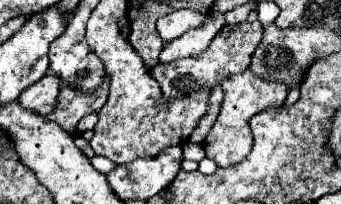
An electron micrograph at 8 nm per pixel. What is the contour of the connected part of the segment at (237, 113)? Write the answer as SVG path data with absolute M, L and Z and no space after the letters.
M245 69L243 73L229 75L221 83L221 87L225 91L223 107L221 107L221 113L219 113L213 129L209 131L209 135L203 141L203 149L205 149L207 157L217 163L217 167L231 167L231 165L239 163L251 151L253 137L251 137L251 131L249 131L249 123L247 121L257 111L271 109L271 107L281 107L283 101L287 99L289 87L285 83L279 83L279 81L261 79L261 77L253 75L249 69Z

